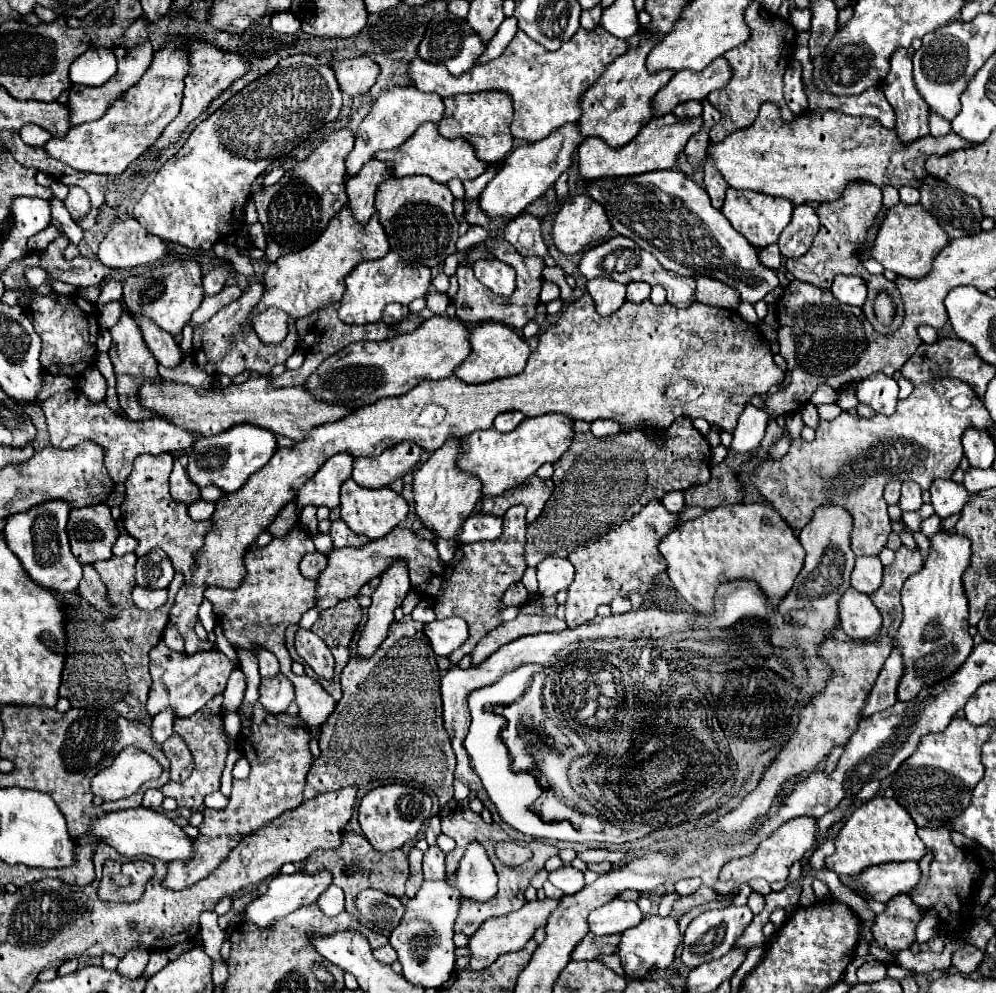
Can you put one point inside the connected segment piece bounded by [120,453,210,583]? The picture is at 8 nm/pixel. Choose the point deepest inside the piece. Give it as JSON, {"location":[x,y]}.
{"location":[149,514]}

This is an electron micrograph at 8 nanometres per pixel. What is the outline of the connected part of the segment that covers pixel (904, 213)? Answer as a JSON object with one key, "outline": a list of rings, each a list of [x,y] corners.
{"outline":[[[904,205],[886,211],[886,217],[878,229],[874,245],[870,249],[870,257],[876,259],[884,269],[890,269],[902,277],[914,279],[928,273],[932,265],[932,257],[948,243],[948,235],[936,225],[936,219],[920,205]]]}

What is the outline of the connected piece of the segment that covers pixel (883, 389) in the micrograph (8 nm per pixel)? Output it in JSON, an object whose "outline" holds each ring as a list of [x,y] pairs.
{"outline":[[[874,373],[856,387],[860,403],[870,405],[876,413],[890,415],[898,403],[898,383],[886,373]]]}

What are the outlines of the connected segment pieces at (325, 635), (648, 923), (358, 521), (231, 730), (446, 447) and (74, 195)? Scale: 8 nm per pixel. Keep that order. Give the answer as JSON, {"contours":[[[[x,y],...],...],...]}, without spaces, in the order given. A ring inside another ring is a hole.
{"contours":[[[[352,597],[352,599],[348,599],[348,601],[340,601],[340,605],[336,605],[336,607],[328,609],[328,611],[322,611],[322,613],[320,613],[320,617],[318,617],[318,621],[312,625],[312,631],[314,631],[320,639],[324,639],[324,643],[330,647],[330,651],[332,651],[332,655],[334,655],[334,679],[330,682],[325,679],[320,679],[311,667],[298,657],[298,653],[296,653],[296,649],[294,649],[294,635],[296,635],[296,631],[298,631],[298,625],[292,625],[292,627],[288,627],[288,629],[286,629],[286,647],[288,647],[288,651],[290,651],[290,657],[292,657],[292,660],[303,663],[305,673],[309,677],[319,681],[335,701],[339,701],[342,697],[340,672],[342,671],[342,667],[346,665],[348,657],[350,657],[350,641],[352,641],[352,637],[354,637],[354,631],[356,631],[356,629],[358,629],[358,625],[360,625],[360,621],[362,621],[362,607],[360,607],[358,599],[356,599],[356,597]]],[[[648,915],[646,919],[642,919],[640,925],[622,933],[622,939],[618,943],[618,957],[620,957],[622,967],[628,977],[646,977],[652,969],[666,969],[672,965],[674,951],[680,941],[682,941],[682,937],[678,933],[676,917]]],[[[352,479],[344,481],[342,491],[340,491],[340,515],[342,521],[360,535],[366,535],[368,539],[380,539],[388,531],[392,531],[400,521],[404,521],[408,513],[408,503],[402,499],[402,495],[394,493],[390,487],[382,489],[364,489],[356,485]]],[[[232,711],[232,713],[224,713],[222,721],[224,721],[224,729],[226,729],[226,733],[236,741],[236,739],[238,739],[238,733],[240,733],[240,727],[242,727],[242,719],[240,719],[240,715],[238,715],[236,711]]],[[[458,439],[446,441],[438,451],[434,451],[420,469],[414,471],[414,507],[422,525],[434,535],[448,541],[456,541],[462,533],[464,521],[470,517],[476,501],[480,499],[480,483],[466,473],[456,469]]],[[[70,185],[68,189],[70,189],[70,193],[68,193],[64,205],[66,205],[66,209],[70,211],[72,219],[76,221],[76,219],[84,217],[84,215],[90,211],[90,201],[88,201],[88,195],[84,193],[84,189],[80,189],[80,187],[76,187],[76,185]]]]}

